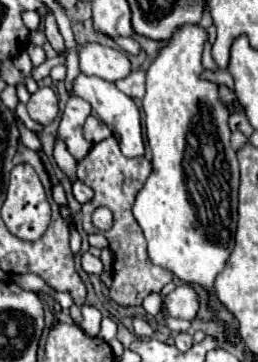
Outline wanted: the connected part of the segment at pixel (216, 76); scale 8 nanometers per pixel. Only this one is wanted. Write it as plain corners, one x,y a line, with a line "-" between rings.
205,69
205,73
203,73
201,77
205,77
205,79
211,79
211,81
215,81
217,85
227,85
229,89
233,89
233,79
231,79
231,75
229,75
227,71
211,73
211,71
207,71
207,69

